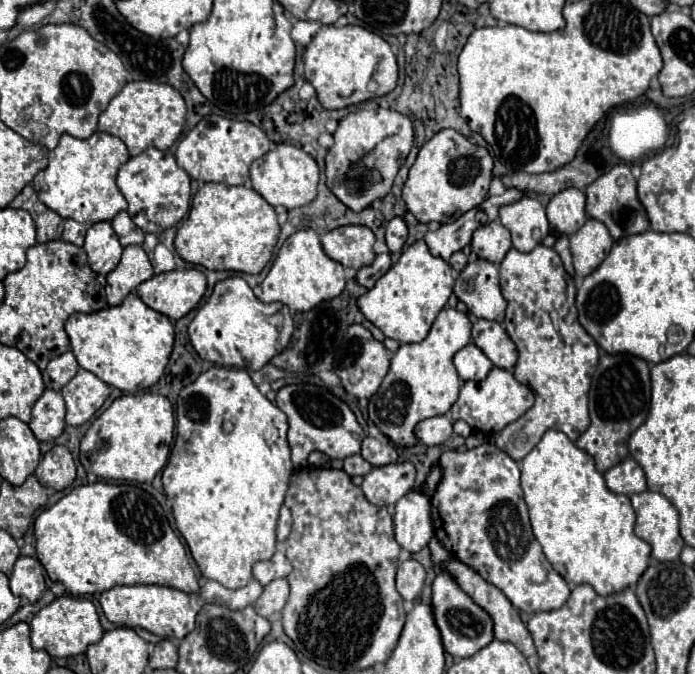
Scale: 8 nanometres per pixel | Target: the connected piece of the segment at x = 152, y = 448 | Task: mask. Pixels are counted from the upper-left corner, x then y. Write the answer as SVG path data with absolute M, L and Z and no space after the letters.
M151 392L121 396L91 424L83 436L79 462L87 472L93 472L101 480L151 482L167 464L173 430L173 406L165 396Z

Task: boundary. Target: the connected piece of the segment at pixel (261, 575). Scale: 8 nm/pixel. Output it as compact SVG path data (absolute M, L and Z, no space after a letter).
M275 552L273 558L253 564L253 578L263 586L277 578L287 578L289 574L291 574L291 562L283 552Z

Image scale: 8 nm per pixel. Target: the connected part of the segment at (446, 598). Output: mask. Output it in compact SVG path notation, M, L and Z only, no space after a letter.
M433 538L429 542L429 548L431 548L431 560L433 560L433 566L437 570L437 578L433 582L433 594L431 594L431 608L433 608L433 618L435 618L435 624L441 632L441 642L443 642L443 648L445 652L449 652L451 656L455 658L467 658L471 654L475 654L477 650L481 650L483 646L487 646L491 640L493 640L493 622L489 618L489 614L477 606L459 586L457 582L441 570L441 562L451 558L451 554L439 544L437 538Z

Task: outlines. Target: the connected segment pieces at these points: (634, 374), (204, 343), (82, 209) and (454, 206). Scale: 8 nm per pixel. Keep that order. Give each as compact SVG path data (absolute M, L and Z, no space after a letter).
M603 354L599 358L599 366L593 374L589 390L591 424L575 442L579 448L587 450L595 458L599 472L605 472L627 458L627 440L645 422L649 402L649 364L643 358L635 354Z
M239 276L217 282L209 300L199 308L189 324L189 340L203 360L245 370L261 370L275 354L287 348L291 334L293 318L289 308L281 302L265 304L257 300L249 284Z
M95 130L85 140L65 134L61 136L57 148L49 152L49 164L41 172L37 172L37 176L33 178L33 186L39 200L61 218L71 218L81 224L113 220L127 208L127 200L115 184L117 170L127 160L127 146L111 134Z
M439 130L425 146L419 150L415 164L409 170L409 178L403 186L403 200L407 210L419 222L441 222L445 216L455 212L467 212L479 206L493 178L493 160L489 152L481 146L469 142L457 130Z

